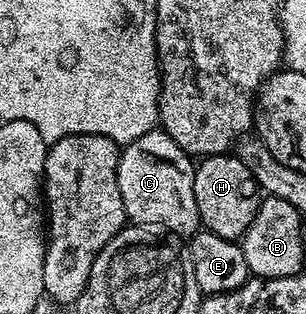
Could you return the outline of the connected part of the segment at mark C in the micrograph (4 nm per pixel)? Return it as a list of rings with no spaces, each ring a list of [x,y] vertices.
[[[156,127],[151,133],[131,141],[118,154],[118,186],[127,222],[153,227],[183,239],[193,237],[200,229],[194,194],[195,168],[190,154],[161,128]]]

